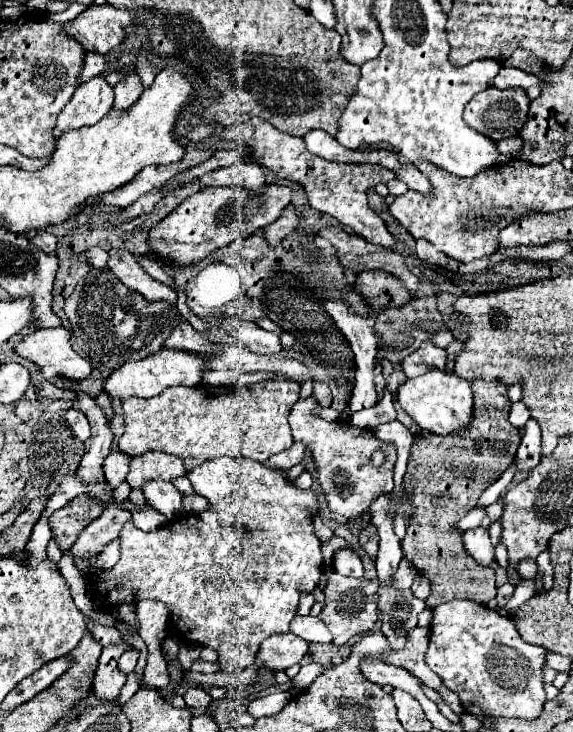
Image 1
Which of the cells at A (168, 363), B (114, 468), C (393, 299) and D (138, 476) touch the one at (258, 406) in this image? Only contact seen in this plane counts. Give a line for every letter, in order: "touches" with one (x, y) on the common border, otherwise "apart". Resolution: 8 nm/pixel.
A: touches (162, 391)
B: touches (125, 453)
C: apart
D: touches (164, 452)

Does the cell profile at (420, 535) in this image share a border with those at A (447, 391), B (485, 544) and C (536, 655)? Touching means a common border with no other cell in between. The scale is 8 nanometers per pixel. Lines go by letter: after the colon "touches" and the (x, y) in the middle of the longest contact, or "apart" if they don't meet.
A: touches (470, 417)
B: touches (471, 556)
C: touches (460, 598)

